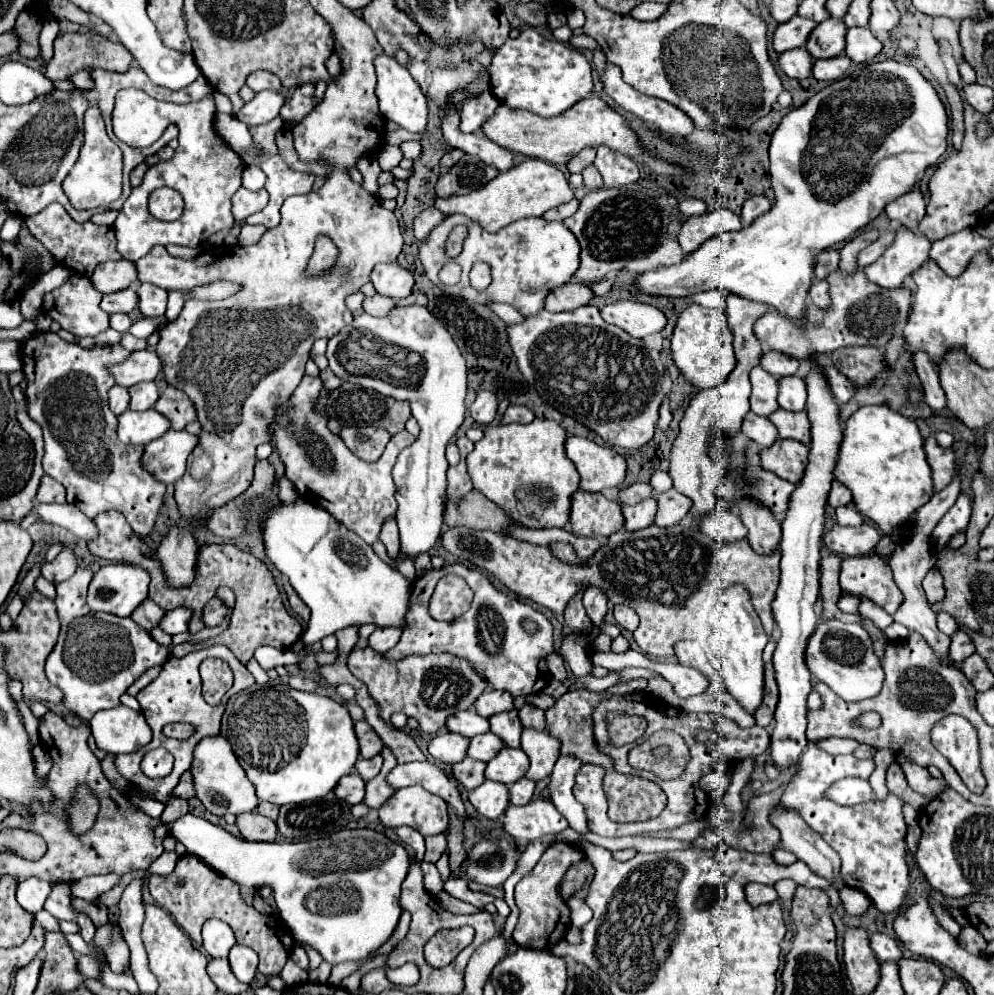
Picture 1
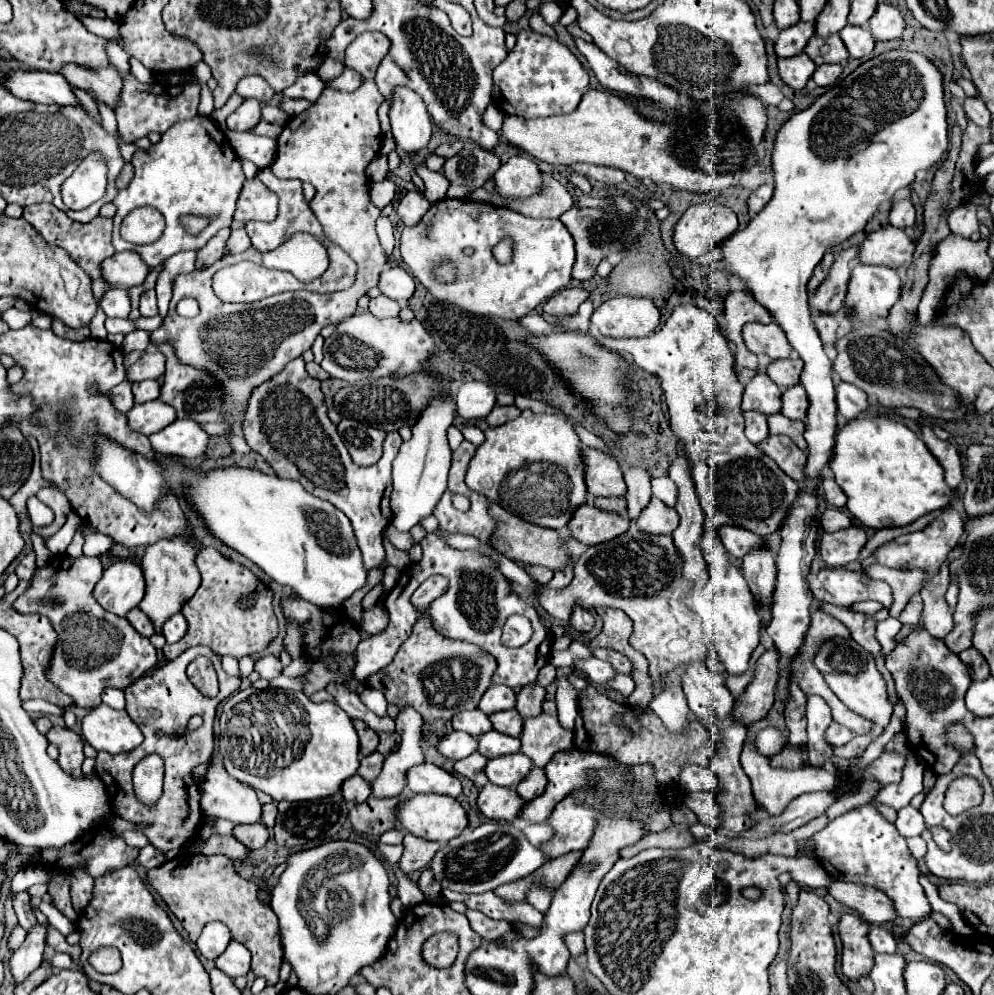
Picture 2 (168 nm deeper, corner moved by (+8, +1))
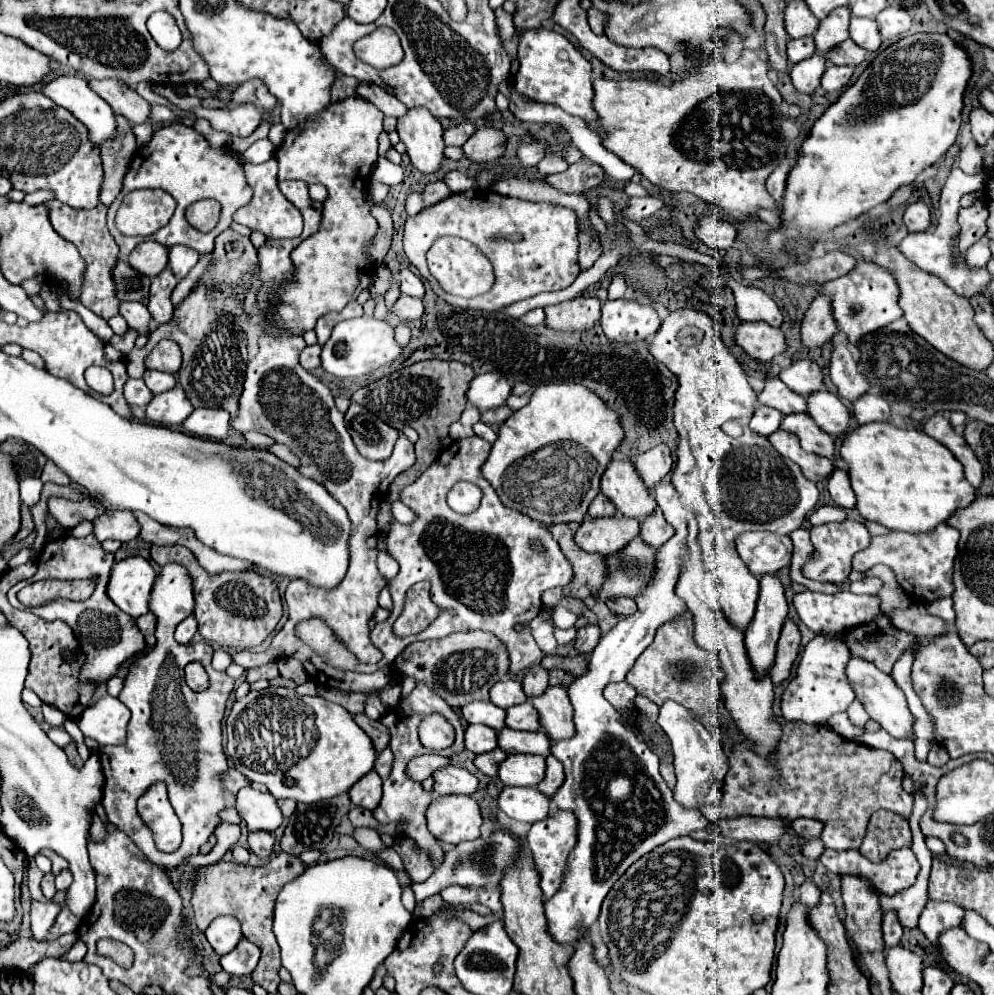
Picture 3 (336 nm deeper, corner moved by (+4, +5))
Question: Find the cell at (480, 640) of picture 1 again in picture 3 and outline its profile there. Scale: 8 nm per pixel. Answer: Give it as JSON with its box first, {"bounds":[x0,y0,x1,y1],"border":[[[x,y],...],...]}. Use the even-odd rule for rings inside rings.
{"bounds":[295,436,573,674],"border":[[[479,436],[451,442],[451,446],[443,450],[413,484],[401,490],[401,502],[409,506],[417,518],[411,524],[399,524],[393,520],[385,536],[389,556],[399,562],[399,574],[387,584],[393,598],[391,616],[383,622],[377,622],[373,628],[373,644],[383,652],[379,664],[363,664],[355,658],[353,652],[349,656],[343,642],[337,639],[331,628],[327,628],[325,620],[317,616],[307,618],[295,626],[295,634],[307,646],[311,646],[329,666],[370,674],[391,664],[403,652],[403,648],[407,648],[407,644],[413,644],[417,640],[443,638],[459,630],[487,630],[503,640],[509,650],[511,672],[531,668],[541,656],[541,650],[531,632],[515,632],[515,624],[531,622],[543,610],[543,590],[567,586],[573,578],[573,568],[547,526],[531,520],[527,514],[507,508],[499,500],[493,486],[483,478],[481,466],[487,462],[489,452],[491,444]],[[459,480],[469,480],[483,490],[479,510],[469,516],[455,514],[445,502],[447,492]],[[529,540],[539,540],[545,550],[539,554],[533,552],[529,548]],[[419,580],[431,582],[431,596],[437,606],[453,608],[457,614],[441,614],[427,630],[399,638],[393,634],[393,622],[403,610],[407,590]]]}

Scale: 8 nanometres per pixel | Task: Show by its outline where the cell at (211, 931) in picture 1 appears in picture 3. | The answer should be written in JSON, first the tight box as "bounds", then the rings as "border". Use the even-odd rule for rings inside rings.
{"bounds":[205,916,243,956],"border":[[[223,916],[223,918],[215,918],[211,922],[211,926],[205,930],[205,936],[207,936],[209,944],[213,946],[213,950],[219,956],[223,956],[239,944],[239,940],[243,938],[243,932],[241,932],[241,924],[237,918]]]}

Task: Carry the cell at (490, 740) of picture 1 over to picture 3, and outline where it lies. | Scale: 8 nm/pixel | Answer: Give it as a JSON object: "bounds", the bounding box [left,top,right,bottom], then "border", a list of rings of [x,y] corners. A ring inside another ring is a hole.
{"bounds":[499,728,551,756],"border":[[[503,728],[499,732],[499,746],[505,746],[507,754],[539,754],[549,756],[551,754],[551,738],[543,732],[519,732],[511,728]]]}

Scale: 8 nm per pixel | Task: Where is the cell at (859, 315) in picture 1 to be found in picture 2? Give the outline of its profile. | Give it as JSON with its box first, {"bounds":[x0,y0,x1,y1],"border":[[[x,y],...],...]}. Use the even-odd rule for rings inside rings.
{"bounds":[743,322,791,360],"border":[[[775,322],[747,324],[743,328],[743,340],[745,340],[745,346],[749,348],[749,352],[753,352],[753,354],[765,352],[771,360],[789,358],[789,354],[791,354],[789,342],[785,336],[781,336],[781,328]]]}

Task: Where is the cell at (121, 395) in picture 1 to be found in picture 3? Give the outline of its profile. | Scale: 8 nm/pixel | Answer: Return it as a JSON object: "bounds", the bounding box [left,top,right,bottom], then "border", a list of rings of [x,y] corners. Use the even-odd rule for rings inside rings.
{"bounds":[125,378,153,408],"border":[[[129,378],[125,382],[125,400],[129,404],[137,404],[137,406],[145,408],[151,402],[151,398],[153,398],[153,394],[151,394],[151,390],[145,386],[145,382],[141,378],[139,380]]]}

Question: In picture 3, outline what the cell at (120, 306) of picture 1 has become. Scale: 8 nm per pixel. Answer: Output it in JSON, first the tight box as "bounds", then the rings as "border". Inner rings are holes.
{"bounds":[121,302,153,336],"border":[[[121,302],[121,314],[127,320],[129,328],[135,330],[139,336],[149,336],[151,334],[153,320],[151,320],[151,314],[149,314],[145,304],[141,304],[141,302],[139,304],[135,304],[135,302],[123,304]]]}

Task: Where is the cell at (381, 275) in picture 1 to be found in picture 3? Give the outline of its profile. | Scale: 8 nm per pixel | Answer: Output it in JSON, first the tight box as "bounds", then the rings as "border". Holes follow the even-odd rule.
{"bounds":[399,270,425,298],"border":[[[401,270],[399,272],[399,290],[407,296],[413,298],[423,298],[425,296],[425,286],[419,276],[415,276],[411,270]]]}

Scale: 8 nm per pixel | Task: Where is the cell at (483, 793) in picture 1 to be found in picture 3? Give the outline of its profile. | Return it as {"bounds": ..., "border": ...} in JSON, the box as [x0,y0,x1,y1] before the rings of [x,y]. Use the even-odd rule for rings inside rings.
{"bounds":[499,788,551,822],"border":[[[503,788],[499,794],[499,808],[513,820],[539,822],[549,816],[551,798],[537,788]]]}

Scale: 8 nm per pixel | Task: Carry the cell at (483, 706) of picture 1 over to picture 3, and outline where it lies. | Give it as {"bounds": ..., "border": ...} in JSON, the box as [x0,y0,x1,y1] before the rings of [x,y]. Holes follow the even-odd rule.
{"bounds":[491,680,527,708],"border":[[[501,680],[491,688],[491,702],[501,708],[511,708],[527,702],[527,694],[523,692],[523,684],[519,680]]]}

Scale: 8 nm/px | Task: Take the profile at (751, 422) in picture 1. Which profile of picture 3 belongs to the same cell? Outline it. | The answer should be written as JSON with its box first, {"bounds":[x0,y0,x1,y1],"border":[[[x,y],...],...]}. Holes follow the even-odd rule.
{"bounds":[749,406,783,436],"border":[[[759,406],[749,422],[749,428],[757,434],[763,434],[763,436],[769,436],[773,434],[775,430],[779,430],[781,426],[781,420],[783,420],[783,414],[775,408],[769,408],[769,406]]]}

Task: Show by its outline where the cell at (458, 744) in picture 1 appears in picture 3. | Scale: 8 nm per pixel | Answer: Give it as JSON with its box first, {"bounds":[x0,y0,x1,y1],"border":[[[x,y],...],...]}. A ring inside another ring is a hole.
{"bounds":[465,724,497,754],"border":[[[469,724],[465,730],[465,746],[475,754],[491,752],[497,748],[497,730],[485,724]]]}

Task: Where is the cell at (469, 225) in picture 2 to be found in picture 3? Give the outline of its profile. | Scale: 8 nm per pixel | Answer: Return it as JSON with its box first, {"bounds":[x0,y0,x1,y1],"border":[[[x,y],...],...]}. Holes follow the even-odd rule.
{"bounds":[405,190,579,310],"border":[[[465,190],[459,194],[451,194],[449,198],[441,200],[439,204],[421,210],[417,216],[407,218],[405,222],[405,254],[409,262],[421,272],[423,278],[429,280],[433,292],[447,300],[449,304],[461,308],[475,308],[475,310],[499,310],[523,298],[531,298],[541,292],[563,290],[571,286],[577,278],[579,264],[577,264],[577,214],[571,208],[547,204],[547,202],[527,202],[519,198],[501,196],[493,190]],[[443,236],[461,236],[471,240],[487,254],[487,258],[495,266],[495,284],[491,292],[477,296],[477,298],[461,298],[451,296],[439,288],[439,282],[429,274],[425,254],[431,244]]]}

